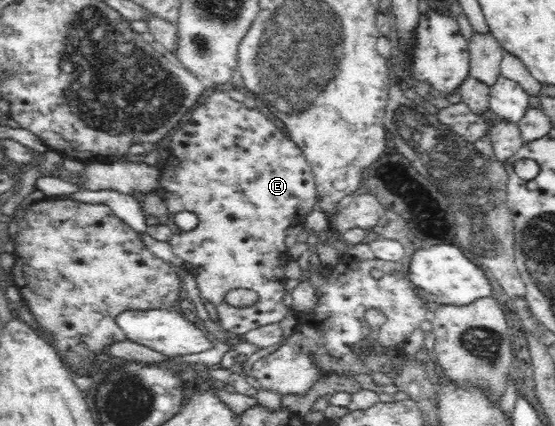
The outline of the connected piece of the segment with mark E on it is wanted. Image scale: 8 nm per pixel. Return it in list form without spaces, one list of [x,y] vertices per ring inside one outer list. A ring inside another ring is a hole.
[[[245,90],[243,93],[245,100],[243,103],[233,101],[227,92],[216,91],[213,95],[209,95],[202,105],[195,107],[195,109],[189,111],[186,118],[181,119],[179,127],[175,129],[175,133],[171,135],[171,142],[169,145],[169,156],[165,165],[160,168],[161,177],[158,186],[159,195],[166,201],[169,218],[165,221],[165,224],[171,228],[172,236],[168,243],[172,247],[172,251],[183,259],[186,267],[191,271],[195,277],[197,287],[203,295],[203,299],[213,303],[217,314],[219,315],[219,323],[221,327],[228,333],[238,334],[243,336],[245,333],[251,332],[253,329],[270,325],[279,324],[280,321],[287,316],[289,309],[283,303],[283,294],[285,290],[285,284],[287,278],[285,272],[283,272],[283,266],[289,261],[286,254],[287,248],[285,247],[285,235],[287,228],[293,226],[296,223],[300,223],[303,217],[310,211],[317,208],[317,188],[314,178],[313,170],[310,168],[309,162],[306,160],[302,149],[291,139],[285,132],[277,128],[271,120],[269,120],[264,114],[261,114],[256,107],[255,98],[256,95],[249,93]],[[181,211],[191,211],[195,213],[199,223],[190,231],[181,230],[176,224],[172,215],[181,213]],[[233,289],[253,289],[259,296],[259,301],[252,307],[232,307],[229,303],[225,302],[225,296],[229,291]]]

